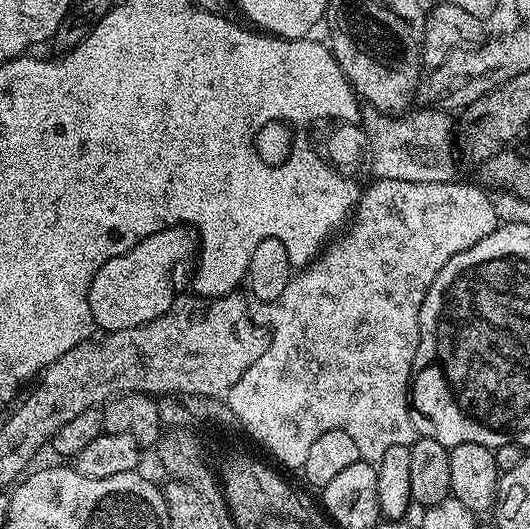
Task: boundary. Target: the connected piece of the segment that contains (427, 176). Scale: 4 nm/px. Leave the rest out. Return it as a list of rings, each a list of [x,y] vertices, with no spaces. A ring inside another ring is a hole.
[[[371,108],[365,109],[364,118],[362,117],[363,137],[366,143],[374,148],[374,162],[372,164],[373,172],[377,178],[389,178],[390,180],[406,180],[407,182],[450,182],[453,181],[456,170],[456,162],[452,159],[452,128],[454,132],[454,122],[452,122],[447,113],[439,108],[420,108],[424,110],[416,110],[412,108],[407,111],[403,116],[393,116],[391,114],[381,114],[379,110]]]

